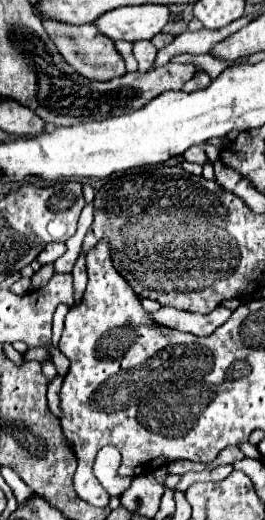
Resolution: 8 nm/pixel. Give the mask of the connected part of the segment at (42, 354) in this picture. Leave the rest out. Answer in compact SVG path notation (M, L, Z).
M33 348L25 354L25 360L37 360L39 364L45 364L45 362L51 362L53 356L51 356L49 348Z

